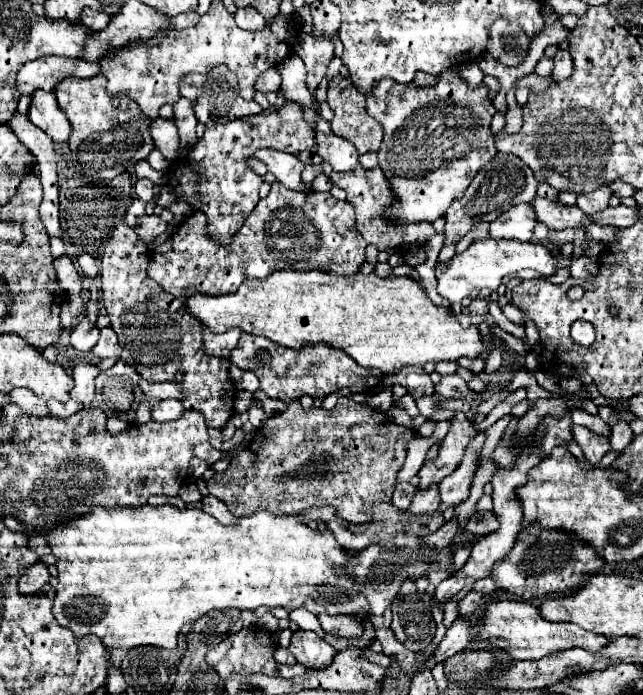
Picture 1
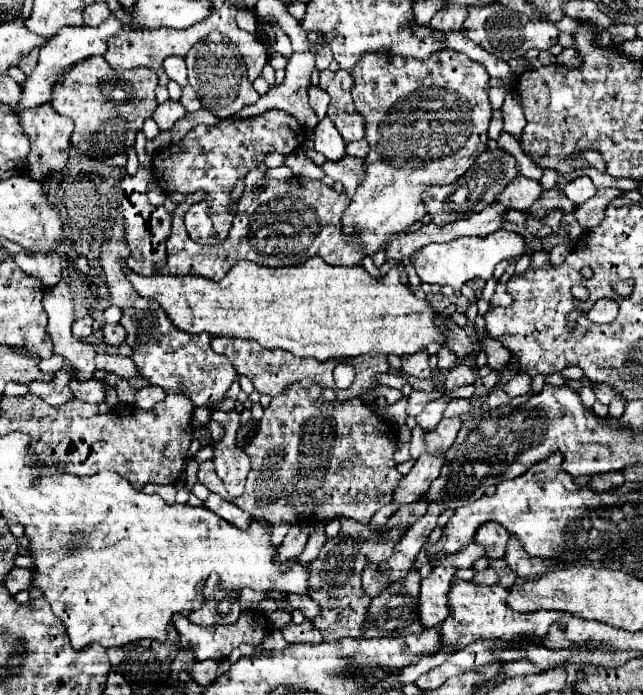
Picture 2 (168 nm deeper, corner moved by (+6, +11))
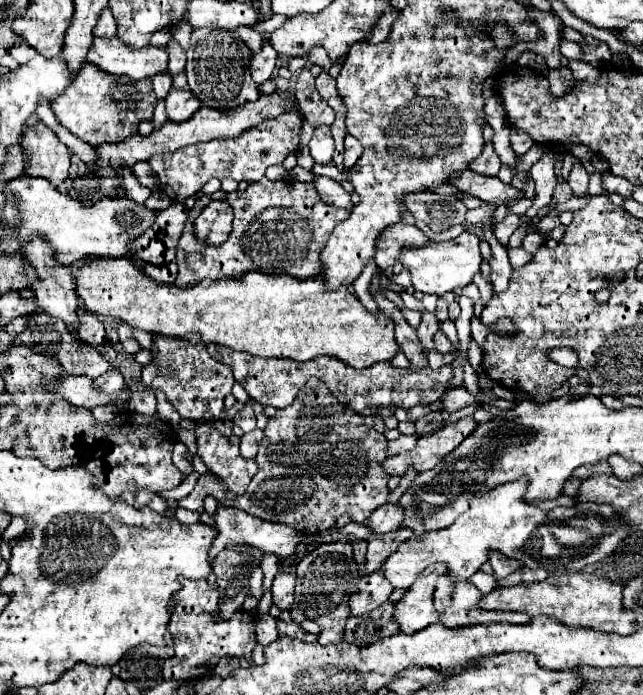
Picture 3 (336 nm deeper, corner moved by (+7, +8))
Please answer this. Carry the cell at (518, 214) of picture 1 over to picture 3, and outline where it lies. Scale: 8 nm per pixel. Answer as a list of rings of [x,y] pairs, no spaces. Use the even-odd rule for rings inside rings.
[[[397,223],[393,227],[387,227],[381,237],[377,239],[377,253],[375,263],[383,269],[385,275],[393,277],[393,263],[399,259],[403,247],[425,247],[425,243],[431,243],[431,239],[417,229],[415,225]]]

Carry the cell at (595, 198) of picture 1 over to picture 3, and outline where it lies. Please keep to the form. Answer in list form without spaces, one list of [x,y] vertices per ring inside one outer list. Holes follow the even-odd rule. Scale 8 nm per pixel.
[[[575,165],[571,175],[569,175],[569,181],[571,185],[571,191],[573,191],[573,197],[583,197],[587,193],[587,185],[589,185],[589,175],[587,171],[581,167],[581,165]]]

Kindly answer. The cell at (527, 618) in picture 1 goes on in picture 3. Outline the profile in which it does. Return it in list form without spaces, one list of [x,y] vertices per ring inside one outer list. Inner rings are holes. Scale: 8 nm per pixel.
[[[441,575],[434,592],[434,607],[445,627],[465,627],[479,623],[529,623],[529,615],[513,611],[485,611],[477,603],[483,593],[469,581],[451,581],[449,575]]]

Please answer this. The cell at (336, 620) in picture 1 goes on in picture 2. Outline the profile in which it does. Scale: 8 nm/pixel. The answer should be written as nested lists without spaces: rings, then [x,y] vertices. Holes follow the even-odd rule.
[[[286,594],[286,600],[292,606],[292,610],[300,610],[306,620],[312,620],[320,612],[320,608],[314,606],[306,594]]]

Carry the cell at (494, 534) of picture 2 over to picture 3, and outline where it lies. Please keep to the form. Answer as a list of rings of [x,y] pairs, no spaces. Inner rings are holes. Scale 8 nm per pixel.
[[[489,551],[489,563],[497,577],[507,577],[521,567],[521,563],[517,559],[509,559],[509,557],[501,555],[499,551]]]

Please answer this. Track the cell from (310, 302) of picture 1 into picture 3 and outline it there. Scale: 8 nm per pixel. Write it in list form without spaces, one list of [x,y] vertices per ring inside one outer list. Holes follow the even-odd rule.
[[[99,259],[93,263],[87,263],[83,269],[77,271],[77,293],[81,295],[85,307],[93,313],[105,315],[105,317],[117,317],[137,329],[149,331],[149,333],[161,333],[165,337],[179,337],[185,339],[189,343],[219,343],[219,345],[227,345],[231,349],[237,351],[247,351],[251,355],[261,355],[261,357],[287,357],[287,359],[295,359],[295,361],[309,361],[315,359],[319,355],[329,355],[329,357],[337,357],[339,361],[343,361],[345,365],[351,365],[355,369],[363,369],[369,367],[377,361],[391,361],[397,355],[399,343],[395,341],[395,323],[391,319],[387,319],[387,315],[383,311],[377,313],[377,317],[367,311],[363,307],[363,303],[359,301],[359,297],[349,291],[349,287],[339,287],[337,291],[325,291],[325,279],[321,279],[321,275],[315,275],[313,279],[293,279],[291,275],[265,275],[265,273],[257,273],[257,271],[249,271],[249,275],[241,275],[241,279],[219,279],[219,281],[211,281],[211,279],[203,279],[201,283],[193,285],[193,287],[175,287],[175,285],[165,285],[165,283],[157,283],[153,279],[149,279],[147,275],[143,275],[143,271],[139,271],[129,259]]]

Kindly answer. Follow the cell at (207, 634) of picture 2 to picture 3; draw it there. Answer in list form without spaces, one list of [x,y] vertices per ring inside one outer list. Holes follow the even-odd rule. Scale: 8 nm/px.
[[[183,579],[181,591],[173,597],[173,615],[169,621],[169,633],[175,641],[175,655],[165,659],[165,679],[197,679],[207,675],[221,657],[235,655],[251,659],[251,651],[257,645],[255,639],[255,613],[237,611],[229,621],[215,621],[211,613],[219,607],[219,589],[207,581]]]

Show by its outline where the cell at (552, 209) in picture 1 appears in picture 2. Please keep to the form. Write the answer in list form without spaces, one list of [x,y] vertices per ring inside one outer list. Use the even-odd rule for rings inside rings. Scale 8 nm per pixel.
[[[516,176],[506,188],[498,194],[498,202],[504,204],[506,208],[516,208],[516,210],[528,210],[534,200],[538,200],[542,194],[542,186],[536,180],[528,180],[524,176]]]

